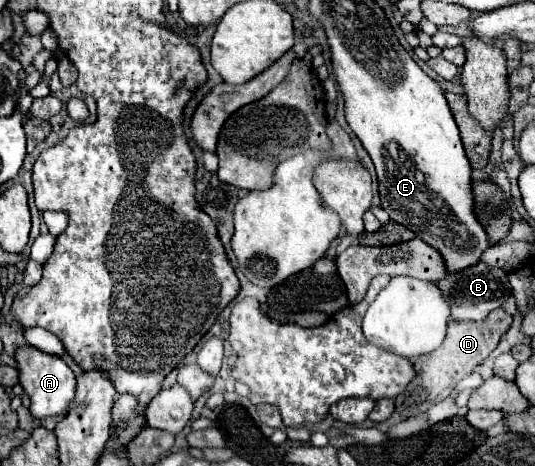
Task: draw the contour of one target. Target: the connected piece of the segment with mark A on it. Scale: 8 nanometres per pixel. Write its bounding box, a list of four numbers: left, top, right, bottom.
[16,347,76,419]

